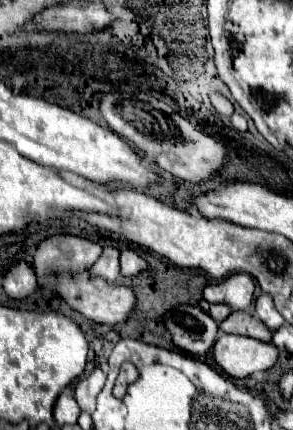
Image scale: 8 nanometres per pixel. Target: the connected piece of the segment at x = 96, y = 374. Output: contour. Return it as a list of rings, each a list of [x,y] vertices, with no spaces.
[[[95,368],[89,376],[85,376],[83,380],[77,382],[75,400],[83,412],[87,412],[87,414],[95,412],[95,402],[97,402],[99,392],[103,390],[103,386],[105,386],[105,374],[101,368]]]

